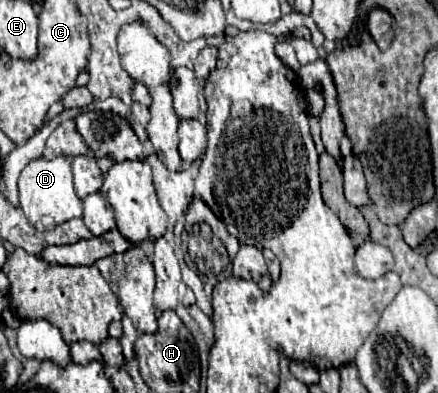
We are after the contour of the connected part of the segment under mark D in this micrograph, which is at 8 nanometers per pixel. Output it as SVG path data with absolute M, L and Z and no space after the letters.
M62 155L54 159L40 157L30 161L18 179L18 191L20 191L20 207L28 217L28 221L38 231L50 231L64 221L82 217L82 201L76 197L76 191L74 191L72 169L68 159Z

